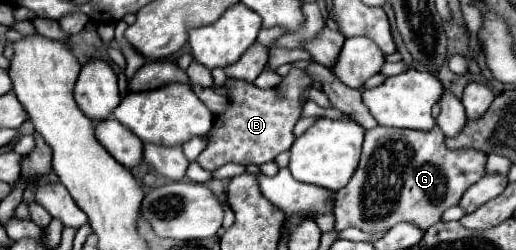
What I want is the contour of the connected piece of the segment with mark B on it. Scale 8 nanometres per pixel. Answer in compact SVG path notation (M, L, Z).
M293 67L283 81L273 89L259 89L247 81L227 79L225 89L229 95L229 103L225 113L211 127L211 133L205 137L207 147L197 157L199 165L207 171L215 171L227 163L239 165L261 165L273 161L279 153L289 151L295 141L293 127L301 117L305 105L305 91L311 87L313 79L305 69Z

